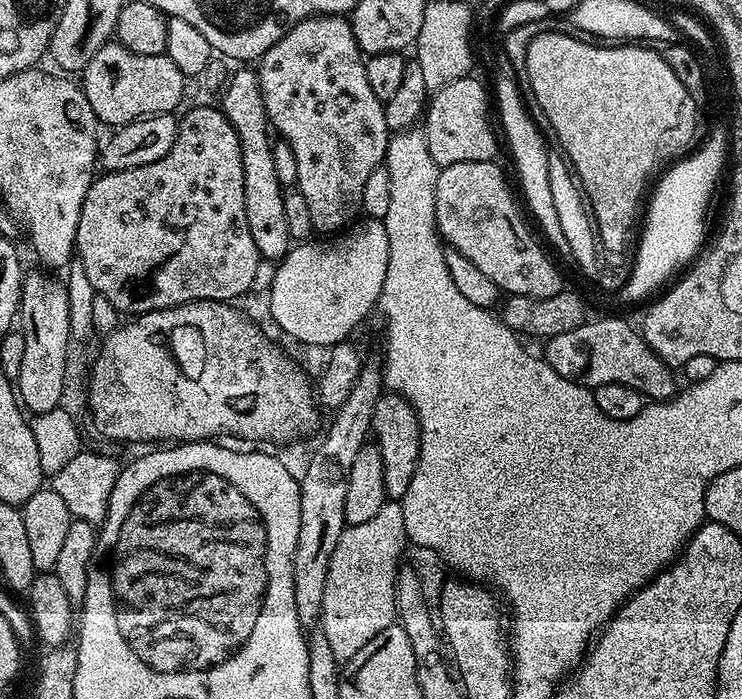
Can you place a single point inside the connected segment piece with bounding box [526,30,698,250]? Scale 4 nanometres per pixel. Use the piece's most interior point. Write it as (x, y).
(621, 111)

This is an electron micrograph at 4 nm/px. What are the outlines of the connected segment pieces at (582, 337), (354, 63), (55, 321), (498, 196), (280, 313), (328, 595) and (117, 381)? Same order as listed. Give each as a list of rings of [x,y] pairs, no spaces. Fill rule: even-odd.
[[[591,320],[566,334],[547,337],[542,359],[562,378],[593,390],[606,382],[622,382],[652,402],[671,400],[676,395],[675,371],[654,354],[637,329],[635,332],[624,320]]]
[[[309,16],[278,38],[258,61],[262,102],[269,125],[280,131],[279,139],[288,143],[294,152],[297,159],[295,187],[302,198],[306,198],[313,229],[320,234],[339,233],[361,215],[363,187],[388,155],[390,133],[384,106],[374,90],[370,90],[370,82],[366,82],[364,62],[352,25],[344,16]]]
[[[39,271],[32,272],[29,276],[27,273],[20,286],[18,328],[24,333],[26,352],[14,381],[21,405],[32,414],[61,407],[64,375],[68,372],[68,342],[70,343],[72,335],[65,285],[52,277],[55,275]]]
[[[487,160],[486,162],[454,162],[454,166],[440,168],[440,177],[436,183],[437,229],[443,243],[448,248],[456,248],[466,258],[470,258],[470,262],[474,262],[474,266],[478,266],[478,270],[482,270],[482,274],[486,274],[486,278],[490,278],[490,282],[494,282],[501,293],[529,296],[539,300],[550,298],[562,290],[560,272],[556,269],[555,262],[544,253],[545,245],[539,239],[536,241],[532,237],[533,229],[518,203],[517,193],[513,185],[512,188],[508,185],[508,176],[498,165],[496,160]]]
[[[369,218],[361,219],[343,234],[336,234],[331,238],[316,238],[311,242],[300,242],[289,247],[283,260],[275,265],[275,276],[267,293],[270,319],[272,318],[286,335],[293,336],[304,344],[333,346],[347,341],[352,336],[351,332],[374,312],[380,303],[382,282],[386,282],[389,254],[390,238],[386,234],[383,219]]]
[[[385,501],[381,510],[374,514],[374,517],[370,518],[367,522],[356,523],[352,525],[347,525],[345,530],[342,532],[342,536],[338,540],[337,546],[334,548],[334,554],[331,555],[330,566],[327,570],[326,587],[325,593],[323,595],[323,610],[321,612],[321,631],[324,632],[328,642],[330,643],[330,648],[339,662],[347,662],[354,654],[358,654],[359,650],[362,650],[363,646],[370,642],[370,639],[374,638],[374,635],[380,634],[382,630],[386,630],[392,623],[396,620],[396,576],[397,570],[401,565],[402,560],[400,560],[405,546],[408,546],[408,530],[405,526],[405,515],[402,512],[402,508],[399,501]]]
[[[194,300],[194,301],[192,301],[192,303],[191,303],[191,304],[180,304],[180,305],[179,305],[179,306],[177,306],[177,308],[163,308],[163,309],[162,309],[162,310],[154,310],[154,311],[153,311],[153,312],[142,312],[142,313],[139,313],[139,315],[137,315],[137,316],[136,316],[136,317],[135,317],[135,319],[133,319],[133,320],[136,320],[136,321],[134,321],[134,322],[133,322],[133,324],[128,324],[128,323],[125,323],[125,324],[124,324],[124,325],[123,325],[123,326],[121,326],[121,327],[118,327],[118,328],[115,328],[115,330],[114,330],[114,331],[113,331],[113,332],[111,332],[111,333],[110,333],[110,334],[109,334],[109,336],[105,336],[105,337],[103,337],[103,340],[102,340],[102,343],[104,343],[104,345],[102,345],[102,346],[101,346],[101,348],[100,348],[100,353],[98,353],[98,354],[97,354],[97,356],[96,356],[96,361],[94,361],[94,362],[93,362],[93,364],[92,364],[92,377],[90,377],[90,378],[89,378],[89,380],[88,380],[88,408],[89,408],[89,410],[90,410],[90,411],[92,411],[92,420],[93,420],[93,422],[94,422],[94,423],[96,423],[96,428],[97,428],[97,430],[98,430],[98,431],[100,431],[100,432],[101,432],[101,434],[102,434],[102,435],[104,435],[104,436],[105,436],[105,438],[106,438],[106,439],[108,439],[108,440],[129,440],[129,442],[130,442],[130,443],[132,443],[132,444],[144,444],[144,443],[146,443],[146,442],[147,442],[147,440],[160,440],[160,441],[156,441],[156,442],[212,442],[212,441],[215,441],[215,440],[216,440],[216,439],[217,439],[217,438],[224,438],[224,437],[220,437],[220,436],[237,436],[237,438],[238,438],[238,439],[240,439],[240,440],[300,440],[300,439],[302,439],[302,438],[303,438],[303,436],[308,436],[308,435],[310,435],[310,434],[311,434],[311,432],[312,432],[312,431],[314,431],[314,430],[315,430],[315,428],[316,428],[316,427],[318,427],[318,426],[319,426],[319,424],[320,424],[320,412],[321,412],[321,409],[320,409],[320,408],[319,408],[319,407],[318,407],[318,399],[317,399],[317,393],[316,393],[316,392],[315,392],[315,391],[314,391],[314,384],[313,384],[313,381],[312,381],[312,380],[311,380],[311,382],[310,382],[310,381],[308,381],[308,376],[307,376],[307,374],[306,374],[306,373],[304,373],[304,372],[303,372],[303,370],[302,370],[302,369],[300,369],[300,368],[299,368],[299,366],[298,366],[298,365],[296,365],[296,364],[295,364],[295,362],[294,362],[294,361],[292,361],[292,360],[291,360],[291,358],[290,358],[290,357],[288,357],[288,356],[287,356],[287,354],[286,354],[286,353],[284,353],[284,352],[283,352],[283,350],[282,350],[282,349],[280,349],[280,348],[279,348],[279,346],[278,346],[278,345],[276,345],[276,344],[272,344],[272,340],[271,340],[271,338],[270,338],[270,337],[268,337],[268,336],[267,336],[267,334],[266,334],[266,333],[264,333],[264,332],[263,332],[263,330],[262,330],[262,329],[260,329],[260,328],[259,328],[259,326],[258,326],[258,325],[256,325],[256,324],[258,324],[258,323],[257,323],[257,321],[256,321],[256,320],[255,320],[255,319],[249,319],[249,318],[247,318],[247,317],[246,317],[246,316],[245,316],[245,315],[244,315],[244,314],[242,314],[242,313],[240,313],[240,311],[239,311],[239,310],[238,310],[238,309],[236,309],[236,308],[234,308],[234,307],[233,307],[233,305],[232,305],[232,304],[231,304],[231,303],[228,303],[228,302],[221,302],[221,301],[219,301],[219,300]]]

